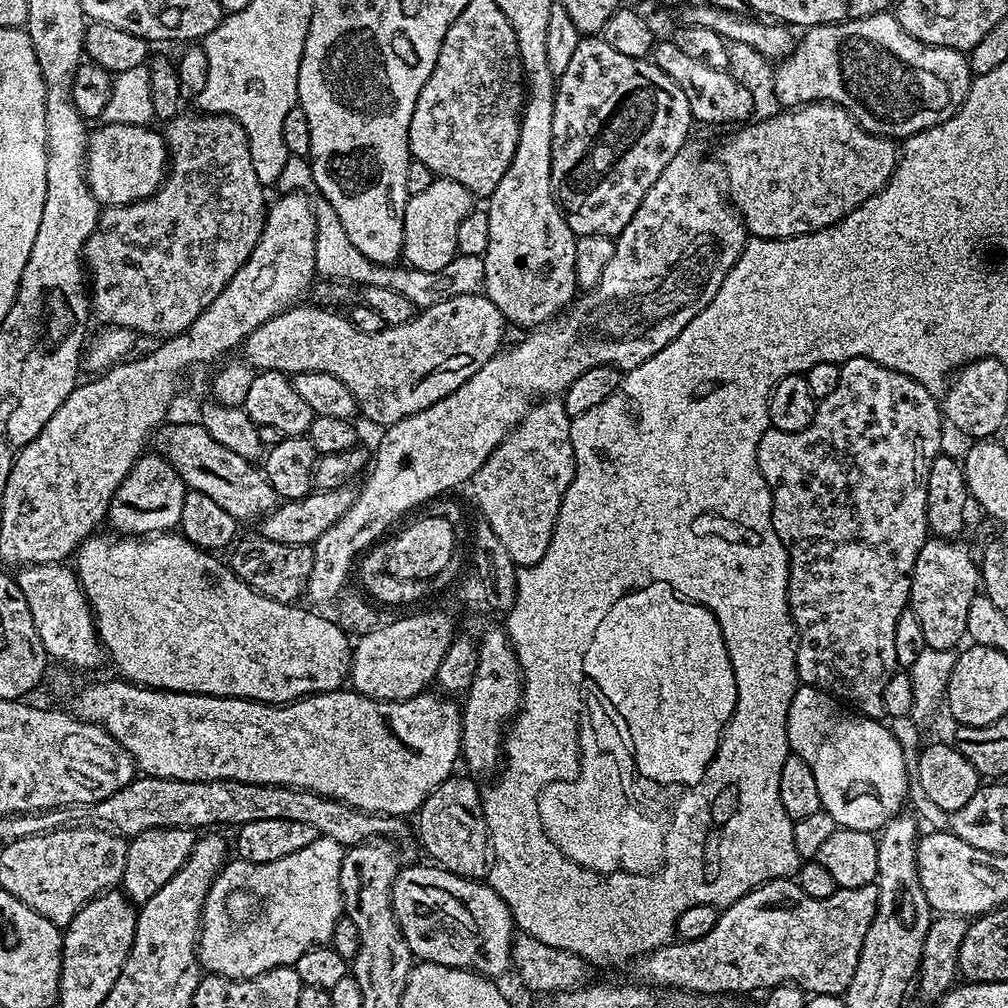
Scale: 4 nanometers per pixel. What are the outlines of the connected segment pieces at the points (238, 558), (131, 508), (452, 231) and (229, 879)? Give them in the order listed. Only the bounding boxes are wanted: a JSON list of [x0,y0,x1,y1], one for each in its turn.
[[230,534,314,604],[107,455,186,537],[403,179,474,270],[198,835,345,980]]

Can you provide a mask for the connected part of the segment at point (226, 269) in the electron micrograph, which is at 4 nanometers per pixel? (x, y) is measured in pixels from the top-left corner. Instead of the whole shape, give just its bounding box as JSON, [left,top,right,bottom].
[82,114,266,338]

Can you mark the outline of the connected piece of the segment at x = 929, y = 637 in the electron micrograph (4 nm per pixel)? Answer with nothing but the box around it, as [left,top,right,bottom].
[910,538,982,653]

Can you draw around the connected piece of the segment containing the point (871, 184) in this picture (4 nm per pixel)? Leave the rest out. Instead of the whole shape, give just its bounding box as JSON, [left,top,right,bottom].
[720,102,898,240]

